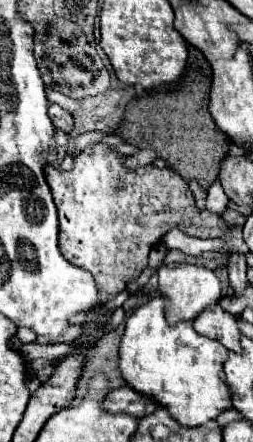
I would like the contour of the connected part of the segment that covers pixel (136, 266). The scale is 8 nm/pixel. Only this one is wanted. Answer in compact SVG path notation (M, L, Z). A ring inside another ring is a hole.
M98 141L92 147L86 147L74 155L74 167L70 171L52 165L46 165L44 169L60 219L60 239L58 239L60 251L70 263L84 267L94 275L102 295L100 303L114 299L120 291L126 289L126 283L130 279L136 279L142 273L142 269L146 269L150 249L170 229L180 229L186 235L204 237L204 239L214 239L224 233L230 233L230 225L222 219L222 215L210 213L208 209L200 211L196 207L194 195L190 193L186 181L176 171L158 169L152 163L128 169L124 161L126 161L124 155L116 153L108 143Z

